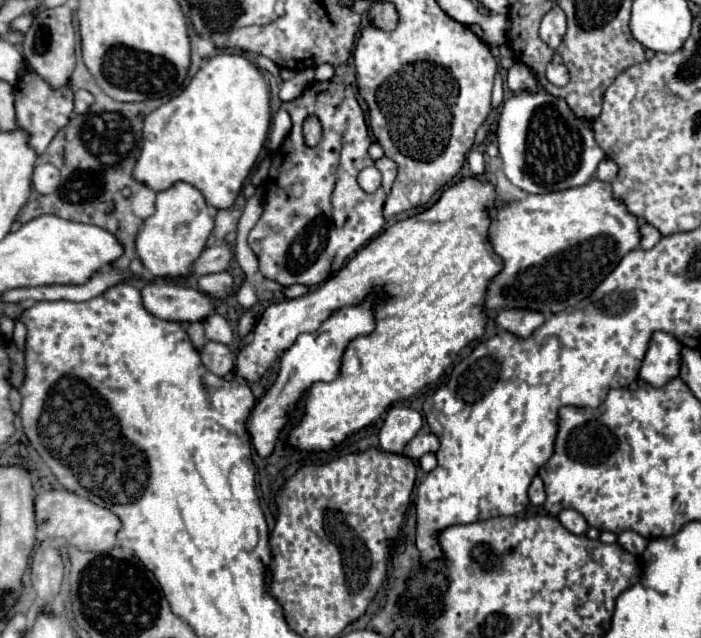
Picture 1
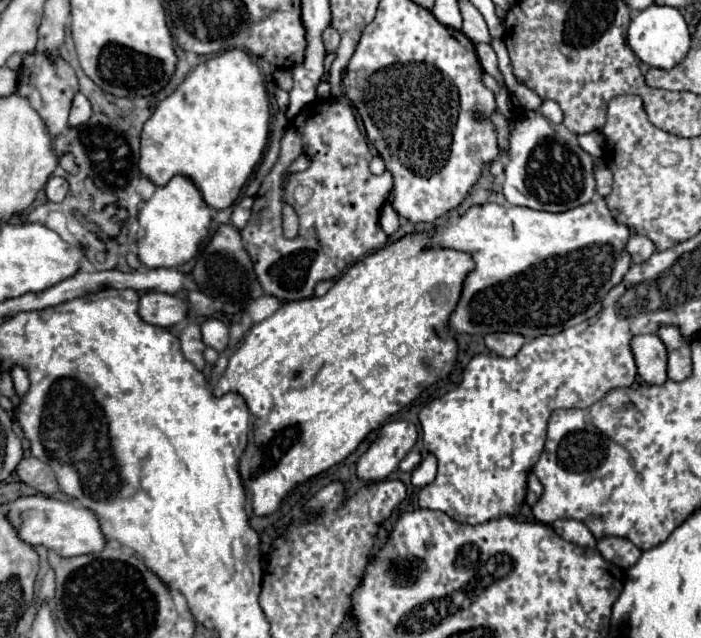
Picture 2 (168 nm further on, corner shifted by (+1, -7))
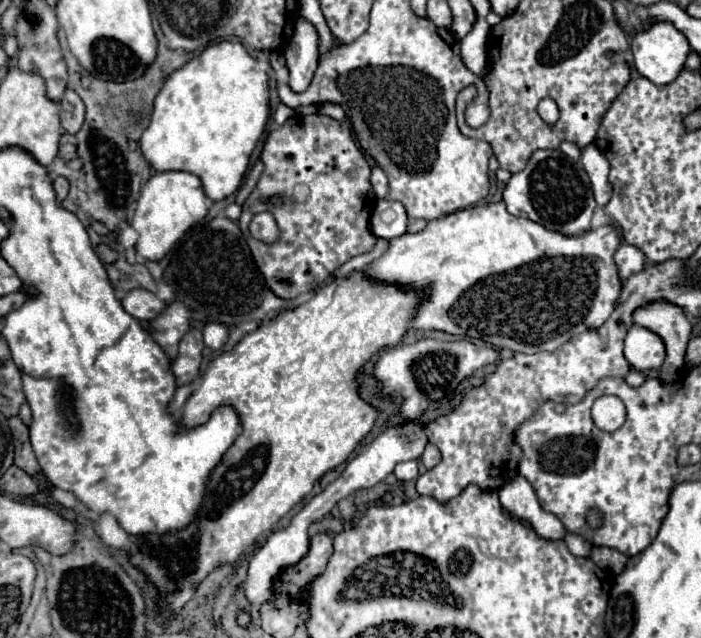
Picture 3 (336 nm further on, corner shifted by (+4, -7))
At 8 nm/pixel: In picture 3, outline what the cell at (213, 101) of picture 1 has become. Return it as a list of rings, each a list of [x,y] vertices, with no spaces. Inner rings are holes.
[[[222,40],[206,46],[198,56],[174,70],[154,100],[150,126],[140,138],[144,158],[158,170],[184,170],[202,180],[204,192],[210,200],[224,200],[234,194],[244,178],[252,150],[256,148],[270,114],[268,104],[268,76],[258,68],[256,60],[240,42]]]

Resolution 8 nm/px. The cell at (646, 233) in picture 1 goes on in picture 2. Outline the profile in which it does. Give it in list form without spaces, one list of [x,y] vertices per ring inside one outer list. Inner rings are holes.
[[[633,234],[633,236],[629,238],[629,242],[627,242],[625,248],[627,248],[627,252],[631,254],[631,258],[633,258],[635,264],[645,262],[645,260],[655,252],[653,242],[651,242],[649,238],[641,236],[641,234]]]

